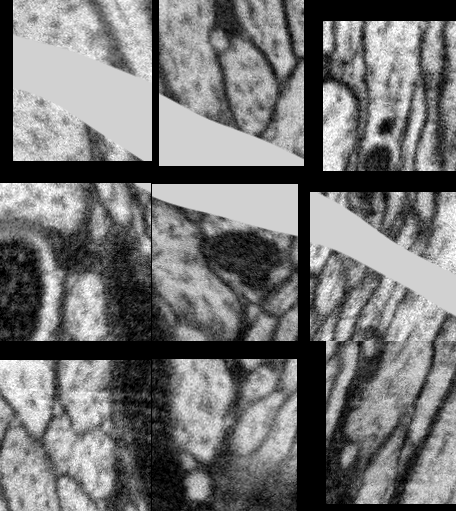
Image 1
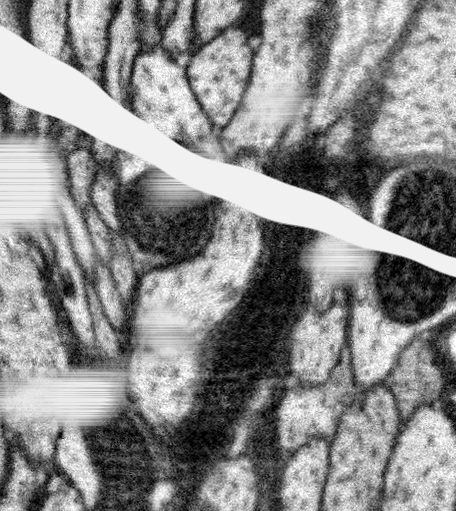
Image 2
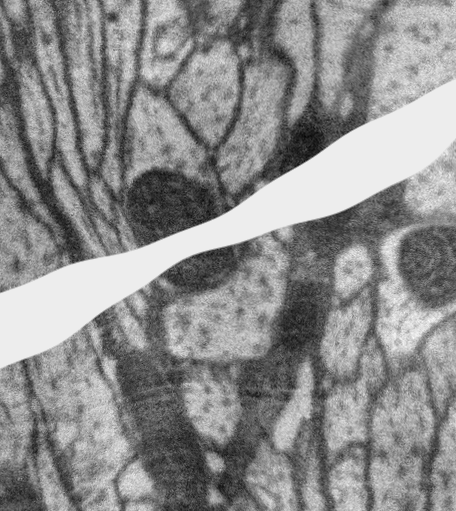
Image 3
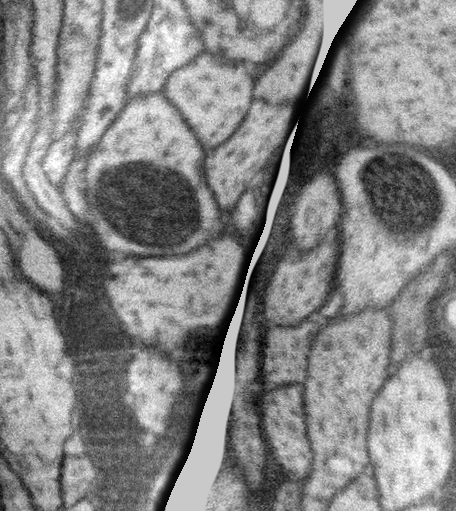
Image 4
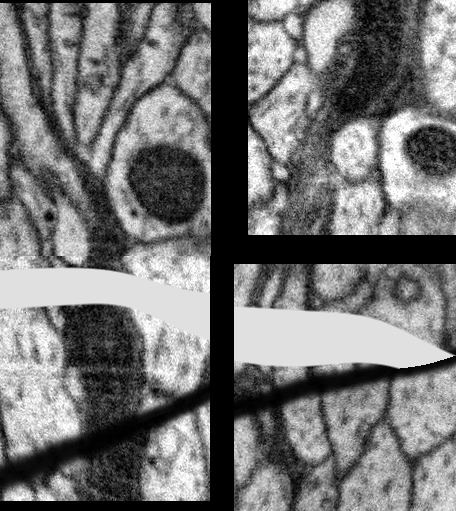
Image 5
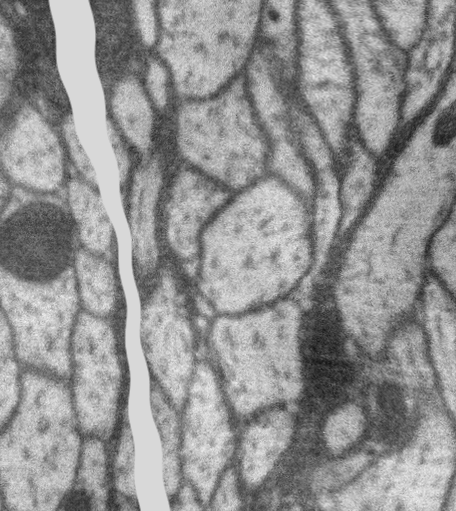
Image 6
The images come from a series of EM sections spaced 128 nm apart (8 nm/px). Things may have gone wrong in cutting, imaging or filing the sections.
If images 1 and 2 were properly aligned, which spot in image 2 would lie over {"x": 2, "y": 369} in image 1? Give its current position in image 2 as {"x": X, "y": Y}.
{"x": 392, "y": 348}

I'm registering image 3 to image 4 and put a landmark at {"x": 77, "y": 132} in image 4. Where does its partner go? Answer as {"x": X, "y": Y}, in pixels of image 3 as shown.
{"x": 104, "y": 141}

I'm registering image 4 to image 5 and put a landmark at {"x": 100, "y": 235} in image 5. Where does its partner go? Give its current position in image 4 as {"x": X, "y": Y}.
{"x": 75, "y": 259}

